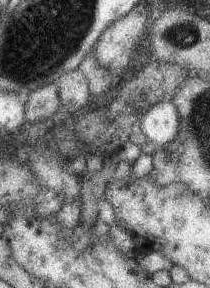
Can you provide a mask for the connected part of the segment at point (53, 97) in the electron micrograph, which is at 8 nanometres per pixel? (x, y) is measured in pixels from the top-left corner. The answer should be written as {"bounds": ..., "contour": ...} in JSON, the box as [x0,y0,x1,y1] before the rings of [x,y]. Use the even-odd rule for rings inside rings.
{"bounds":[24,83,60,124],"contour":[[[57,83],[35,88],[24,99],[24,116],[28,122],[43,121],[48,124],[60,102]]]}

